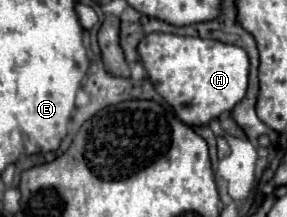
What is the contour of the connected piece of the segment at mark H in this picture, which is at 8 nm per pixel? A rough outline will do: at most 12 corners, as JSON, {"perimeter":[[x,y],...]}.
{"perimeter":[[154,32],[138,56],[188,126],[246,94],[234,44]]}

